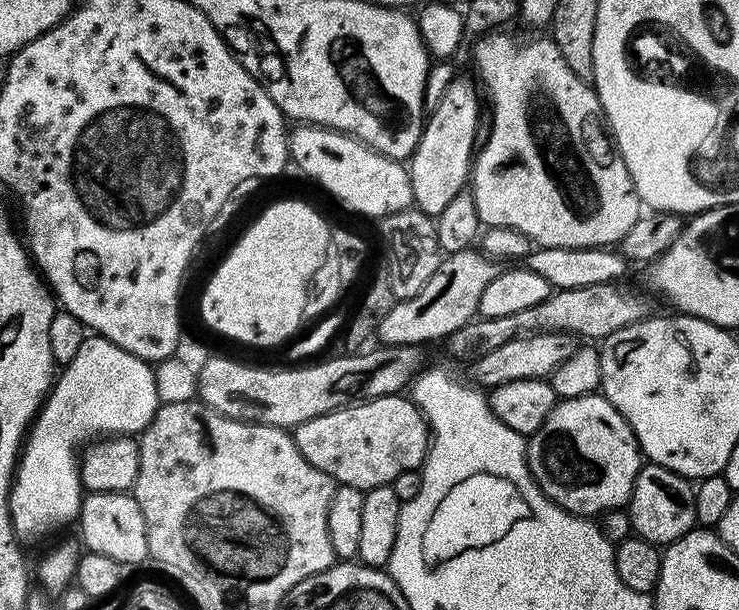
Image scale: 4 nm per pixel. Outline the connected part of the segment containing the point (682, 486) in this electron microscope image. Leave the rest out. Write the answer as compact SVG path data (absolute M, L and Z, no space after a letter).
M648 462L643 465L634 482L632 497L628 499L626 511L632 520L632 531L635 535L648 540L657 546L667 546L682 538L693 528L697 527L696 511L694 510L694 498L696 489L685 477L679 476L674 470L666 470L666 466Z

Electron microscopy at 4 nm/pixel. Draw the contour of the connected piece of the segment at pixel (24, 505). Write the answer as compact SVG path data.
M85 335L78 354L63 365L64 372L55 377L54 383L26 436L22 455L16 465L14 483L10 489L12 525L21 541L36 540L63 524L77 519L80 514L82 485L78 473L77 457L70 454L68 442L78 433L90 434L139 434L152 420L158 401L155 390L155 374L145 361L122 350L105 336Z

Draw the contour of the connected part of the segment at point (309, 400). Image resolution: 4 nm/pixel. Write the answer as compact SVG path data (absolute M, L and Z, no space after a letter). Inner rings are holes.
M419 344L377 349L377 352L364 352L361 356L336 356L333 360L308 364L305 368L289 366L283 373L265 367L261 372L249 371L231 362L208 358L203 363L204 369L201 367L198 372L198 396L208 407L231 420L273 424L276 428L292 430L297 424L305 424L327 412L335 412L337 408L403 393L425 367L425 349Z

